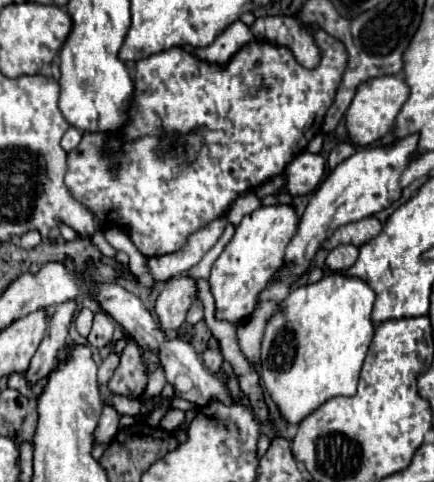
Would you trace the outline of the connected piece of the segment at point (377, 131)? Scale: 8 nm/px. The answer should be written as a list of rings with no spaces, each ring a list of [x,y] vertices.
[[[379,76],[373,80],[367,80],[357,88],[357,94],[345,114],[349,138],[355,146],[369,146],[377,140],[381,140],[395,124],[395,118],[401,110],[401,106],[409,98],[409,86],[403,80],[403,76]]]

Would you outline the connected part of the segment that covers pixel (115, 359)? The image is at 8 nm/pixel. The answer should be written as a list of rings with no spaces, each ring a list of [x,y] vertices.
[[[111,352],[103,362],[101,362],[101,366],[99,366],[99,384],[107,384],[109,382],[109,378],[113,376],[113,370],[119,366],[119,354],[117,352]]]

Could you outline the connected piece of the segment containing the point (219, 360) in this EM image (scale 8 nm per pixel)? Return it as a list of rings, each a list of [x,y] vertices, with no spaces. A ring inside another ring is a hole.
[[[215,338],[209,340],[209,348],[203,352],[203,364],[205,368],[209,368],[209,372],[217,374],[221,370],[221,364],[223,364],[223,356],[221,356],[221,350],[219,350],[219,344]]]

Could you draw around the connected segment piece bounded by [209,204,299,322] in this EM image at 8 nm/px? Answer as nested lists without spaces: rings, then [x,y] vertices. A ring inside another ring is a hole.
[[[293,204],[261,206],[243,218],[231,242],[215,260],[209,276],[211,292],[215,294],[217,304],[217,318],[239,322],[255,312],[255,308],[259,306],[261,292],[267,288],[275,272],[279,272],[285,264],[285,248],[295,236],[297,224],[299,214]]]

